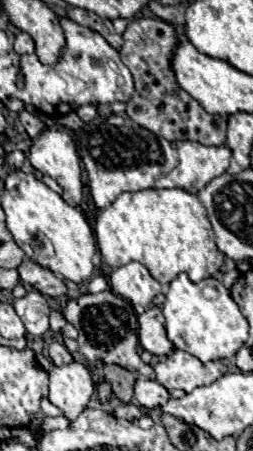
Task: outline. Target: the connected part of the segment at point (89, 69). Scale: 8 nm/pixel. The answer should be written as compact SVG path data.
M61 17L61 27L67 45L55 65L43 65L35 55L21 55L21 73L25 77L21 101L51 115L65 115L81 105L129 101L133 95L133 77L121 63L119 53L97 31L91 31L69 17Z

